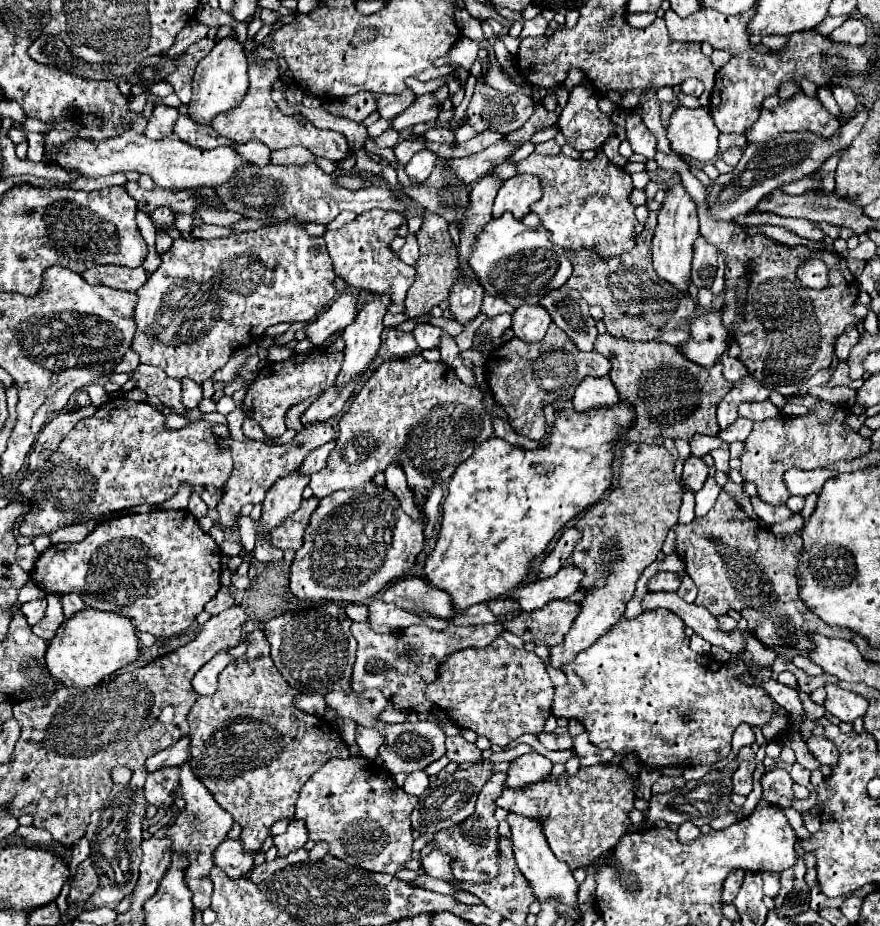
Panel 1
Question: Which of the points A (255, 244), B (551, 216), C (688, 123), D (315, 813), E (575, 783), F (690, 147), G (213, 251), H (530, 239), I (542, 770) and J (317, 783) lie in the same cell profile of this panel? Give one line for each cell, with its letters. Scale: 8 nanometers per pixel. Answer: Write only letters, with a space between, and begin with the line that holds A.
A G
B
C F
D J
E
H
I

